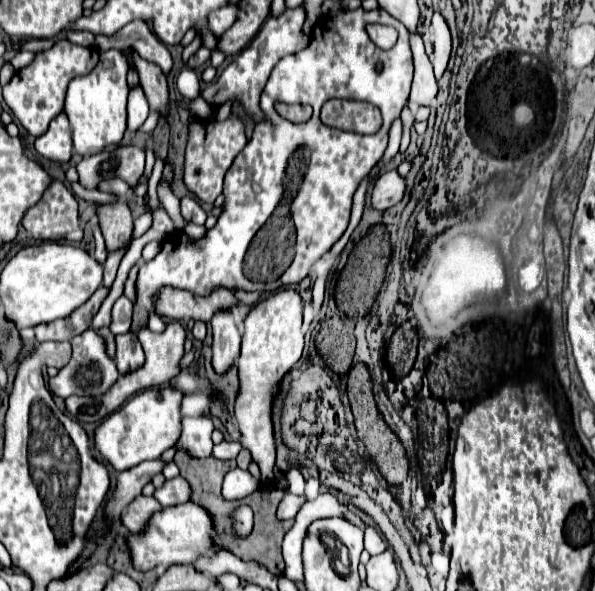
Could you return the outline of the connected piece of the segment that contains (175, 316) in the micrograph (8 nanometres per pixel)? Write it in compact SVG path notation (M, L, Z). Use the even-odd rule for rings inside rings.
M163 288L157 300L157 312L169 320L201 320L209 322L217 312L235 310L241 302L229 290L215 290L207 298L191 296L191 292L179 292L171 288Z

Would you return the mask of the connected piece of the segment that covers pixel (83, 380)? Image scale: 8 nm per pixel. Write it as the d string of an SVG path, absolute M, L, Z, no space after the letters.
M87 330L79 336L75 336L71 340L73 346L73 356L71 362L59 370L59 374L55 378L49 378L49 388L53 394L61 396L61 398L69 398L69 396L91 396L97 398L101 394L105 394L117 380L119 380L119 372L115 368L115 362L105 354L105 342L103 338L93 332Z

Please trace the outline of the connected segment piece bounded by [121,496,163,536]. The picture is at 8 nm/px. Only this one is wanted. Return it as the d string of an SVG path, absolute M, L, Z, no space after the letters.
M137 496L129 506L127 506L127 512L121 516L123 520L123 526L127 530L131 530L133 534L143 534L147 524L149 524L149 518L155 514L155 512L161 512L163 506L151 496Z

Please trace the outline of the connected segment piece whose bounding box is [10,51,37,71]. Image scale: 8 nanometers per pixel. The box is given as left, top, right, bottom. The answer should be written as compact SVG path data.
M23 51L17 53L14 58L10 61L13 67L19 71L22 68L29 65L35 58L37 52Z

